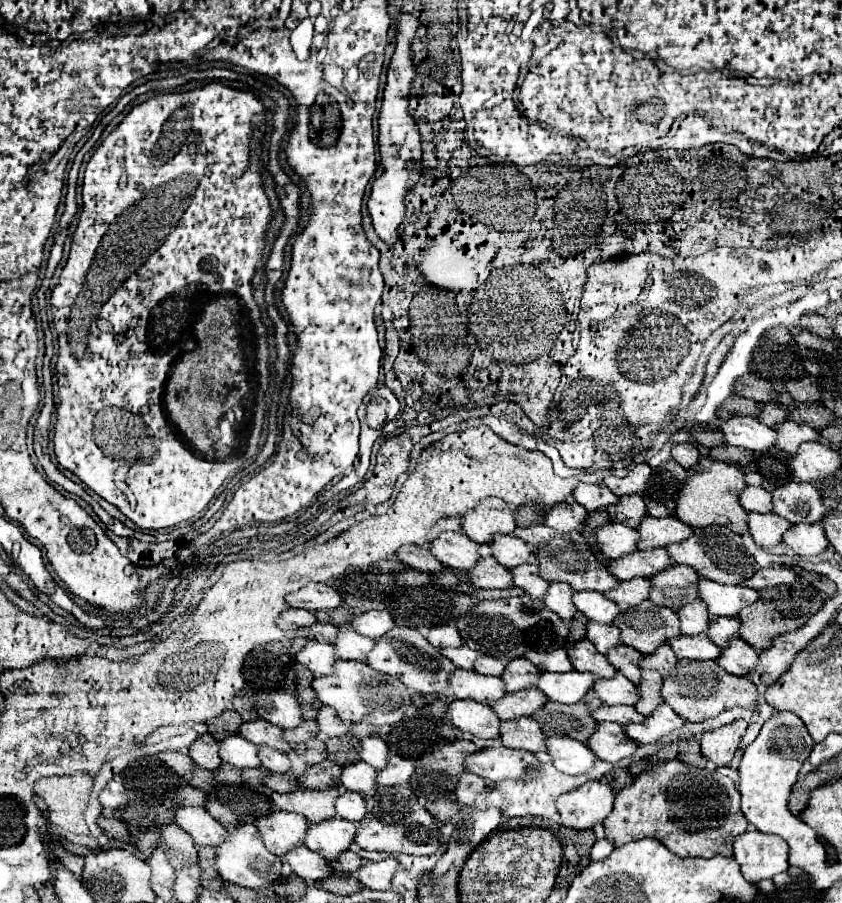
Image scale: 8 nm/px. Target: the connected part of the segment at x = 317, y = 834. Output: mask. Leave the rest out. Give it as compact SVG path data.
M331 817L327 821L311 823L303 837L303 845L319 853L323 859L333 861L339 853L347 851L355 831L357 831L355 823L345 821L341 817Z

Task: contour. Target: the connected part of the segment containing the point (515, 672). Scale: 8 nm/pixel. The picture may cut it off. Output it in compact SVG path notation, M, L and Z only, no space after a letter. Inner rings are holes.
M515 657L505 665L501 679L505 683L505 689L511 693L511 691L517 691L517 689L533 687L537 673L541 673L541 671L535 665L531 665L531 661L527 661L525 657Z

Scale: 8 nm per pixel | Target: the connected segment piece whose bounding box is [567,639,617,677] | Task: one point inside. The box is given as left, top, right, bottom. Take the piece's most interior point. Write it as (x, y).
(583, 656)

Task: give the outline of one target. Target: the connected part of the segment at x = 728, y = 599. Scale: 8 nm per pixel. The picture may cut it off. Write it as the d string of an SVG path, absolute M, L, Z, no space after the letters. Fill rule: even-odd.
M699 577L697 591L711 615L725 617L735 617L745 605L757 601L759 597L759 593L747 585L723 585L705 577Z

